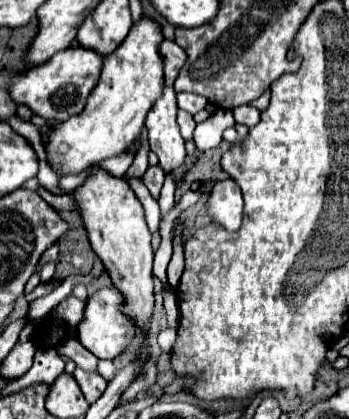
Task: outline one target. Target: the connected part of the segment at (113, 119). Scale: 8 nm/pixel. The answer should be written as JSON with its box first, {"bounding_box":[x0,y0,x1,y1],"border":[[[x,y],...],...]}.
{"bounding_box":[40,17,164,177],"border":[[[142,17],[138,25],[132,25],[122,45],[104,57],[100,79],[90,93],[84,111],[62,123],[48,123],[40,129],[46,161],[60,177],[78,175],[108,157],[124,153],[140,135],[146,115],[154,101],[162,95],[164,87],[162,57],[158,53],[162,39],[158,23]]]}

